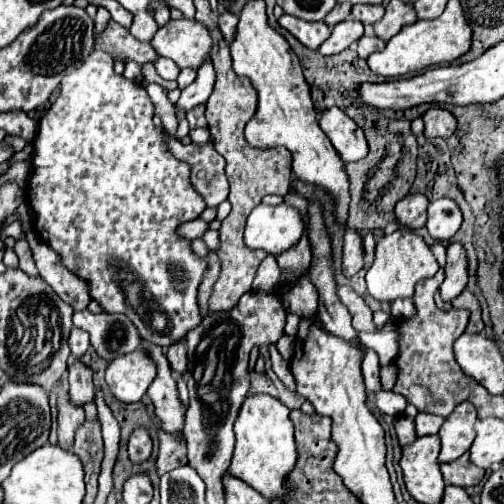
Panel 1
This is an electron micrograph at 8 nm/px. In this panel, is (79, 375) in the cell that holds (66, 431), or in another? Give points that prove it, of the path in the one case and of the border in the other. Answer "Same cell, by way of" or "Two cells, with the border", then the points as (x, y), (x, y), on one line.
Two cells, with the border (67, 375), (69, 384), (69, 400), (71, 401), (71, 404), (74, 404), (78, 407), (83, 407)

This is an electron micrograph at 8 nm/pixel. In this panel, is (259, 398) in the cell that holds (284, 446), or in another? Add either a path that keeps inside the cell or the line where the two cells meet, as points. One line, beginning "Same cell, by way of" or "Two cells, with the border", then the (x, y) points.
Same cell, by way of (269, 421)

